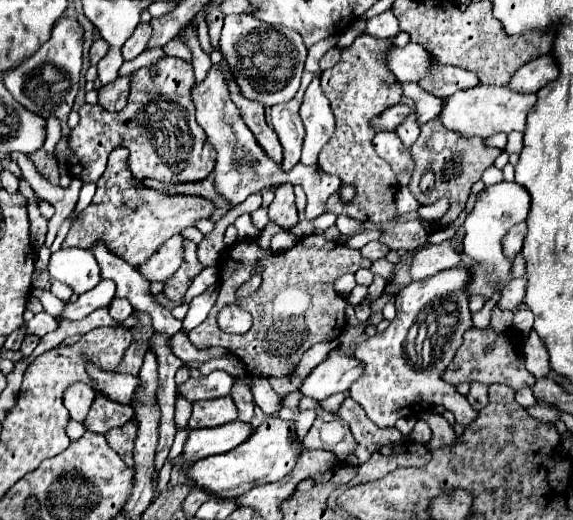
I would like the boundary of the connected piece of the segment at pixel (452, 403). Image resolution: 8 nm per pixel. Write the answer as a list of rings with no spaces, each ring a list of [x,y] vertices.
[[[445,269],[425,281],[409,283],[395,297],[397,317],[389,329],[369,337],[353,351],[365,365],[365,377],[351,385],[351,399],[365,409],[375,425],[393,427],[399,417],[411,411],[419,415],[433,405],[449,409],[457,417],[457,423],[465,427],[477,417],[467,397],[457,393],[457,389],[441,377],[455,357],[455,351],[463,345],[465,331],[473,327],[467,307],[469,297],[463,293],[463,285],[467,285],[467,269]]]

